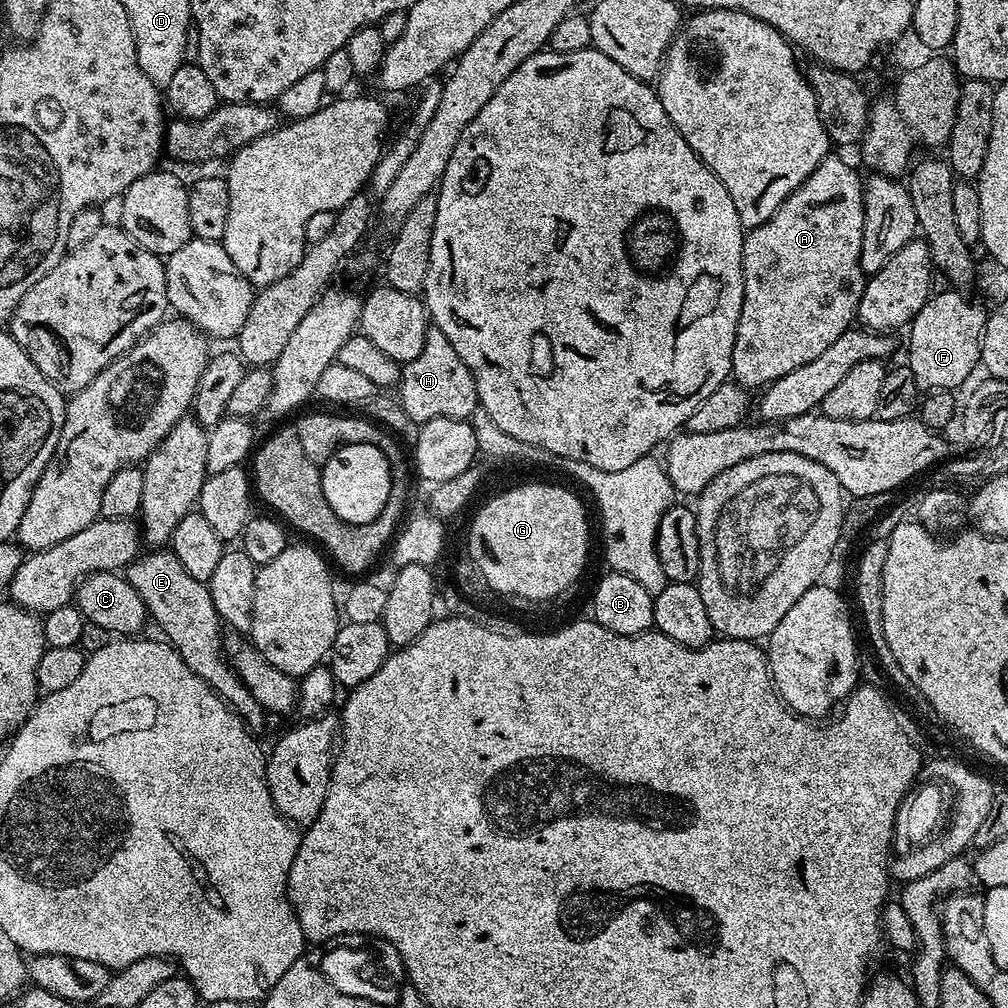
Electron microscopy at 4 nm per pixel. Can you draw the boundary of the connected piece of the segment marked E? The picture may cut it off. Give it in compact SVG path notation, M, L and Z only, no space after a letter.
M148 550L132 561L126 569L126 578L134 590L138 590L138 598L148 607L148 615L153 621L160 623L163 639L171 644L176 652L219 694L220 699L238 713L249 729L257 730L264 724L266 713L264 707L250 694L250 690L242 682L242 678L232 669L224 651L224 636L220 615L214 610L214 602L210 598L210 590L205 581L186 574L186 566L178 562L171 550Z

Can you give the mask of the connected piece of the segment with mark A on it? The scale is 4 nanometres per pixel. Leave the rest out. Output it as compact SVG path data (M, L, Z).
M836 154L827 156L762 226L747 229L742 246L742 314L738 318L732 355L735 383L749 390L763 389L782 378L782 374L790 374L790 370L814 362L818 354L834 346L843 332L853 327L866 283L866 274L860 265L863 233L864 180Z

